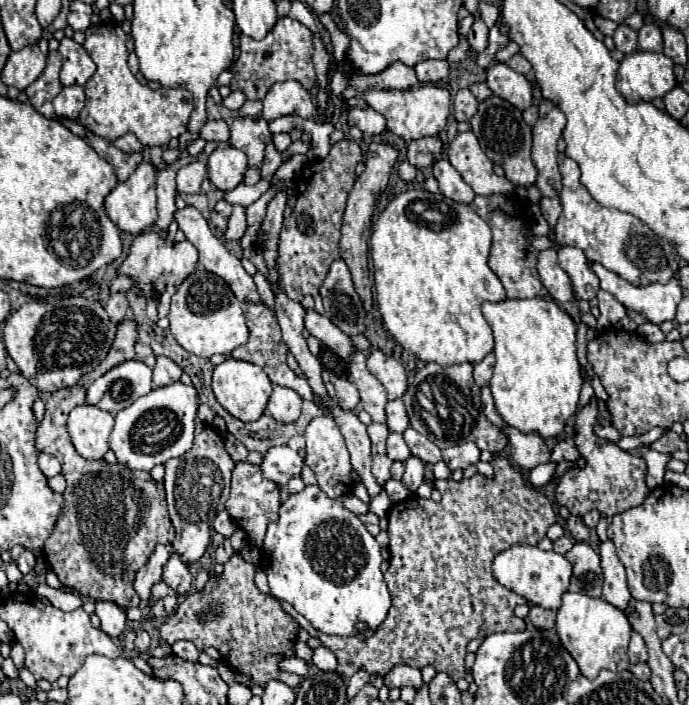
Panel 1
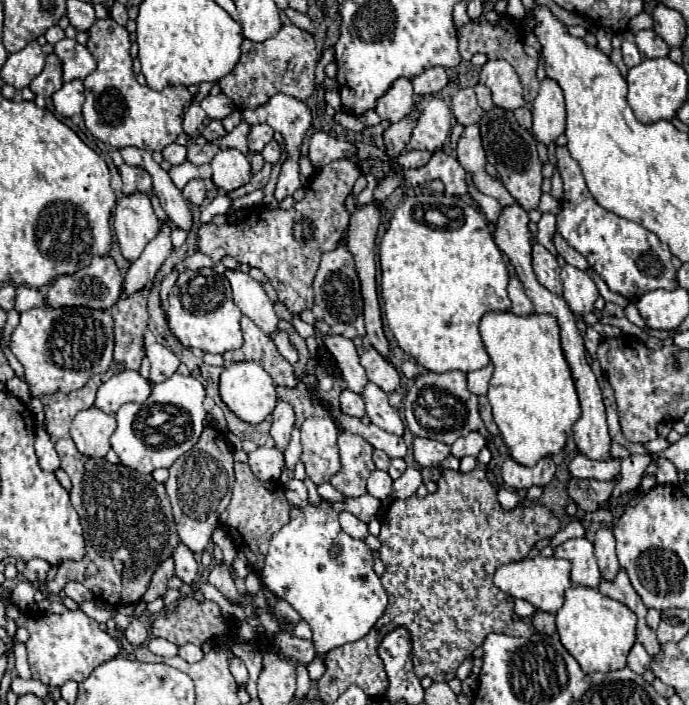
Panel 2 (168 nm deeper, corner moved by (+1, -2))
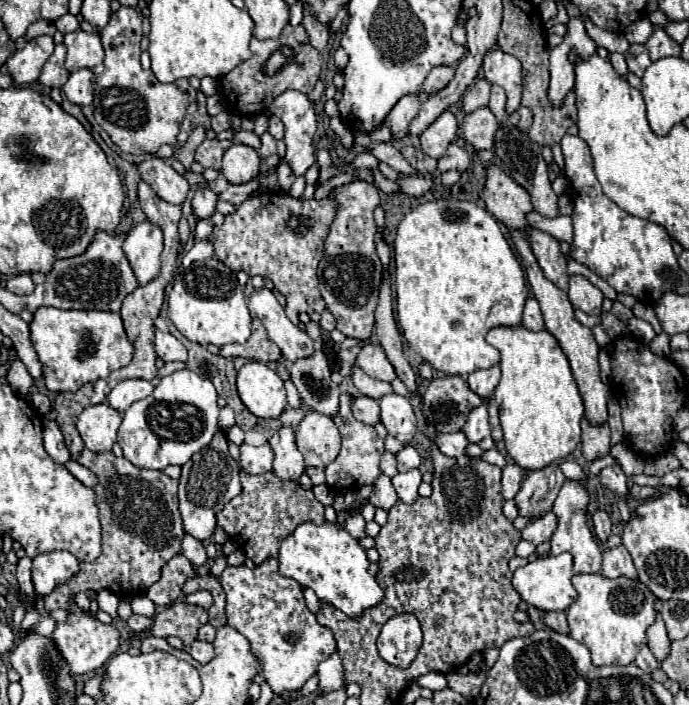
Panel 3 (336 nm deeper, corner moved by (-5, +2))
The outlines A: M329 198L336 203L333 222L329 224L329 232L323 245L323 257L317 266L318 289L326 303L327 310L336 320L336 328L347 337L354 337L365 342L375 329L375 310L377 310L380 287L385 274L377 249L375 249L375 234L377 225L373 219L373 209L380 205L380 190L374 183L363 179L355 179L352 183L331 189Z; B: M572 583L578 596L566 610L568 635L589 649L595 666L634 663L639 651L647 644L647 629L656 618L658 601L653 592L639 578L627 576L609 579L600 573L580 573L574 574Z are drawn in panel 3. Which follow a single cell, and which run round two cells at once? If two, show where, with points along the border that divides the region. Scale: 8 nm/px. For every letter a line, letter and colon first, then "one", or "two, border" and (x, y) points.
A: one
B: one

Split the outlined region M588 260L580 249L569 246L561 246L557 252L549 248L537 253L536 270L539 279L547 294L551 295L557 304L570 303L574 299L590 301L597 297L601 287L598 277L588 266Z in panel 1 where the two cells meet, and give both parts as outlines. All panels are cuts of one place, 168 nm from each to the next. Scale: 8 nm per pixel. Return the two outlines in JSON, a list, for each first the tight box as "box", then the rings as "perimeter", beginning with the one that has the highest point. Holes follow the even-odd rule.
[{"box":[557,246,600,301],"perimeter":[[[561,246],[557,251],[560,267],[568,274],[576,300],[590,301],[600,291],[599,279],[590,270],[586,254],[576,247]]]},{"box":[536,248,574,304],"perimeter":[[[549,248],[537,253],[536,270],[547,294],[551,295],[557,304],[570,303],[574,298],[574,290],[570,277],[560,267],[558,254]]]}]

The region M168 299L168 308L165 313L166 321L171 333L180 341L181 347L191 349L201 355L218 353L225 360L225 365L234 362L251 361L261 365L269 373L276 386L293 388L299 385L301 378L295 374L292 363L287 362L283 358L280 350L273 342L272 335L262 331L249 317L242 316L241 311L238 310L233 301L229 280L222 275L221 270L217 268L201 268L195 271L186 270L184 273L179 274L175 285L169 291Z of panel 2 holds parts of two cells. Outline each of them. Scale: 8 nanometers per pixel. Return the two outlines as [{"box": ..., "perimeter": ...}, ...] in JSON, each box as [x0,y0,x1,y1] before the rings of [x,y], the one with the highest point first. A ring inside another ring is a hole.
[{"box":[166,268,244,355],"perimeter":[[[201,268],[186,270],[179,274],[168,296],[166,321],[169,330],[180,341],[181,347],[195,353],[218,353],[224,355],[243,346],[244,338],[240,328],[242,313],[235,305],[229,280],[221,270]]]},{"box":[222,316,301,388],"perimeter":[[[241,316],[240,328],[244,338],[243,346],[222,355],[225,365],[251,361],[261,365],[269,373],[276,386],[293,388],[299,385],[301,378],[295,374],[292,363],[283,358],[273,342],[272,335],[262,331],[246,316]]]}]

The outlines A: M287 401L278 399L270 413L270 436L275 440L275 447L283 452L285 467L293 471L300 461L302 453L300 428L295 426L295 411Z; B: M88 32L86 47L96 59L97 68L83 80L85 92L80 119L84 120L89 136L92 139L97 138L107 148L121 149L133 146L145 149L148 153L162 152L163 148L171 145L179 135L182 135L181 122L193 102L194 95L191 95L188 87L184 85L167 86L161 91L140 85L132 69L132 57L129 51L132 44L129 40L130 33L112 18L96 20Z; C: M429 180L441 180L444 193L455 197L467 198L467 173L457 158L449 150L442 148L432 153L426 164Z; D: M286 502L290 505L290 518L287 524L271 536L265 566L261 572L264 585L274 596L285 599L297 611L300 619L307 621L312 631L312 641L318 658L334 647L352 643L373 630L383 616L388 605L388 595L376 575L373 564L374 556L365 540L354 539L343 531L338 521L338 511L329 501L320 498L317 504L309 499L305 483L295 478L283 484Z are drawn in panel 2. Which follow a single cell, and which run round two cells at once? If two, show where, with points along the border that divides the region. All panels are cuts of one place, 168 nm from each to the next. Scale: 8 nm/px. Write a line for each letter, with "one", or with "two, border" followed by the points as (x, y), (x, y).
A: two, border (294, 425), (290, 438), (283, 451)
B: one
C: one
D: one

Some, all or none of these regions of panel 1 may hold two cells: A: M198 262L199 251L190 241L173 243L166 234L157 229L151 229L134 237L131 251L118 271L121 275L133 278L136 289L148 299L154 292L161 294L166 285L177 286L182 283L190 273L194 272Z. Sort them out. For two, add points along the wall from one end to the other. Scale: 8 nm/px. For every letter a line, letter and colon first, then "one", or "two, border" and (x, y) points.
A: one

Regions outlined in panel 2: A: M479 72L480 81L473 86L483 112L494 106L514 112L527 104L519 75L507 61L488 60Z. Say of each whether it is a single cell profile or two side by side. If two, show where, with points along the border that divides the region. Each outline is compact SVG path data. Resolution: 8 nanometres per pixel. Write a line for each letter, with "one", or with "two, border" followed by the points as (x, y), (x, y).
A: two, border (479, 82), (482, 82), (490, 90), (494, 105)

